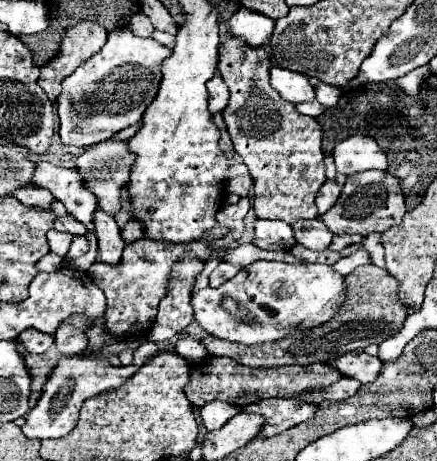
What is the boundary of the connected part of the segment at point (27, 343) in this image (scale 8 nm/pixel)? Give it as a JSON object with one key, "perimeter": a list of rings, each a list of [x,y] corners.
{"perimeter":[[[31,327],[19,335],[19,341],[29,353],[45,353],[53,345],[53,335],[43,335],[41,331],[35,331]]]}

